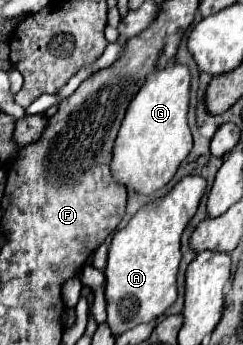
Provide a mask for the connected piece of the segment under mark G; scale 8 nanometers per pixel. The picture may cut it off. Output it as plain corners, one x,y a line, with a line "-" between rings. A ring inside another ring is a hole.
172,63
162,71
154,71
138,95
132,99
126,119
122,121
114,155
112,175
114,181
140,195
152,195
168,185
178,165
192,149
192,135
186,121
190,103
190,71
184,65

